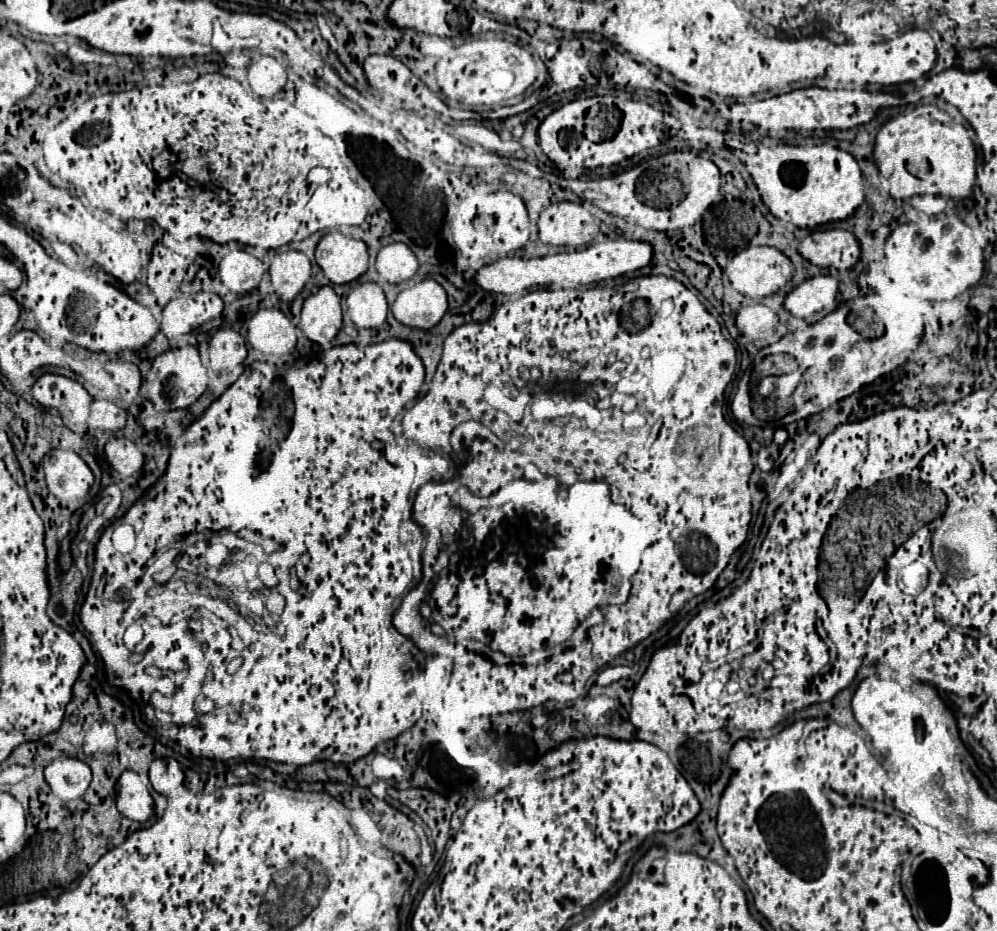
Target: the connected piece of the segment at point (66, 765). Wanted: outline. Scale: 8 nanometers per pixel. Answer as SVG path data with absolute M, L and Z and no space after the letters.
M77 757L55 759L45 767L45 781L57 797L65 801L77 799L91 783L91 769Z

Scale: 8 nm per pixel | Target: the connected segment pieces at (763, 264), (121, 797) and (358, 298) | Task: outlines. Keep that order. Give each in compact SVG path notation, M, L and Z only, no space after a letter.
M747 247L731 257L731 261L727 265L727 279L739 293L743 293L751 299L761 299L761 297L767 297L767 295L779 291L787 283L787 275L785 275L787 267L791 269L789 259L773 247Z
M123 771L115 783L117 795L117 809L133 819L133 821L147 821L153 813L153 799L149 789L143 785L141 777L135 771Z
M359 283L347 295L347 313L357 327L383 325L387 311L389 303L377 283Z

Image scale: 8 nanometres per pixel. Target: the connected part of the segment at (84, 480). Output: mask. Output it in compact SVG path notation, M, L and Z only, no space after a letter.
M53 449L43 459L43 469L47 487L57 499L81 499L93 483L93 473L87 463L69 449Z

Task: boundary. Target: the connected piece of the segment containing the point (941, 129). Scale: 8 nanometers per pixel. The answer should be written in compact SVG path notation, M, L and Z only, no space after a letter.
M919 105L903 115L885 121L875 137L873 161L891 159L895 169L889 177L881 177L883 189L895 197L911 197L933 193L943 197L967 197L975 185L975 147L961 125L935 105Z

